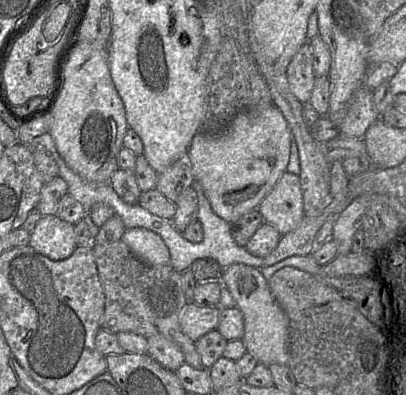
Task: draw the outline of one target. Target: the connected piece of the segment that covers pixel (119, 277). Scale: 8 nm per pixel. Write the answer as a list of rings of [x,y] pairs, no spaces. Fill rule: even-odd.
[[[121,240],[110,244],[93,244],[92,250],[105,296],[102,328],[113,334],[130,332],[146,339],[161,334],[180,347],[186,363],[202,368],[195,342],[179,327],[181,312],[188,303],[181,273],[170,265],[152,266],[145,263]]]

